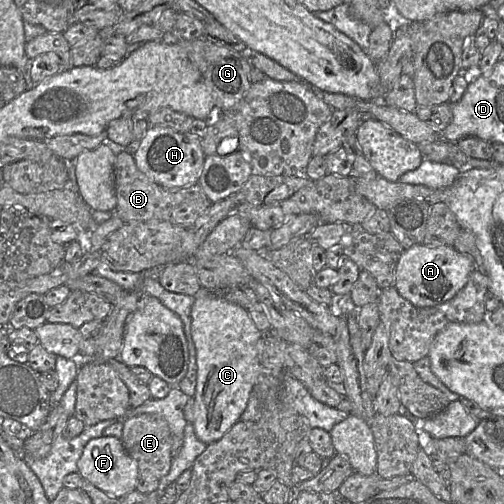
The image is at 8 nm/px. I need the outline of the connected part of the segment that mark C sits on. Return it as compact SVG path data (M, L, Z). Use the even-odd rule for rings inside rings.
M201 287L191 310L191 334L196 348L197 384L194 430L206 444L219 440L247 407L260 372L257 343L264 335L252 321L248 310L213 295Z

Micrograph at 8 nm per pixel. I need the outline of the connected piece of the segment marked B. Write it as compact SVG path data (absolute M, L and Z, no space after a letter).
M125 150L116 156L114 163L114 187L117 198L114 214L124 223L134 221L166 221L185 229L192 227L211 206L210 200L197 183L184 188L164 188L138 170L134 155Z

